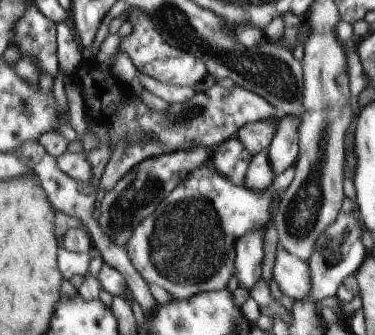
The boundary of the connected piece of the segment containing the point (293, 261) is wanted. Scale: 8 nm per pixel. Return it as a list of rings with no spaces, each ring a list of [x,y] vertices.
[[[278,247],[274,255],[271,277],[276,281],[281,295],[295,300],[304,299],[310,291],[307,262],[294,257]]]

